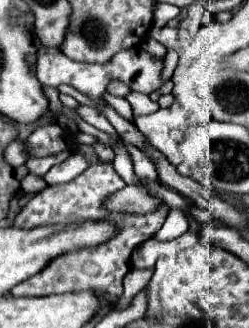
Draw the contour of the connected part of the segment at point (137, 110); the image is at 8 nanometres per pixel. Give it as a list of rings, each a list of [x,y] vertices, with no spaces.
[[[130,91],[130,93],[126,95],[126,101],[132,105],[132,113],[134,113],[134,117],[138,117],[138,115],[146,115],[146,113],[154,113],[154,111],[158,109],[158,103],[150,101],[150,97],[144,95],[144,93]]]

